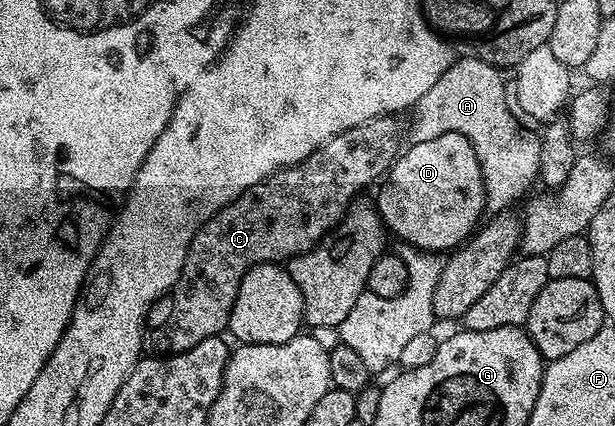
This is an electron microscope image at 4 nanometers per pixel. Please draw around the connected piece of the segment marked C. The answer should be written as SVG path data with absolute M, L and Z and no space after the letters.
M396 117L371 119L368 123L354 125L354 129L346 129L346 133L326 141L298 165L275 171L258 185L246 189L246 193L239 195L209 223L204 224L192 238L180 282L148 308L146 339L150 347L156 350L153 352L161 356L177 355L186 349L194 349L194 345L198 345L198 341L206 341L206 337L220 335L227 328L228 318L234 309L238 285L254 264L283 264L293 255L306 253L325 235L330 234L357 202L356 194L366 190L372 182L375 184L396 162L396 157L402 150L398 120Z

